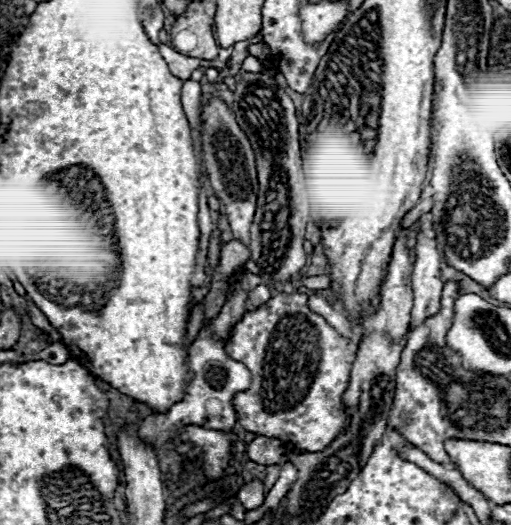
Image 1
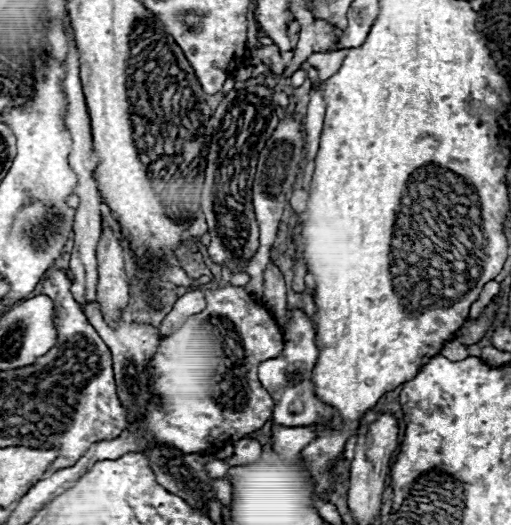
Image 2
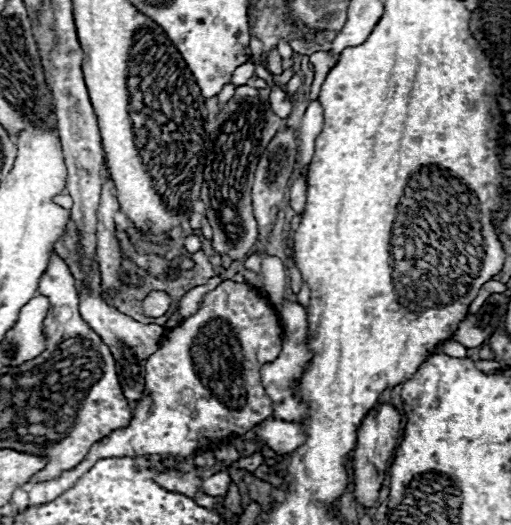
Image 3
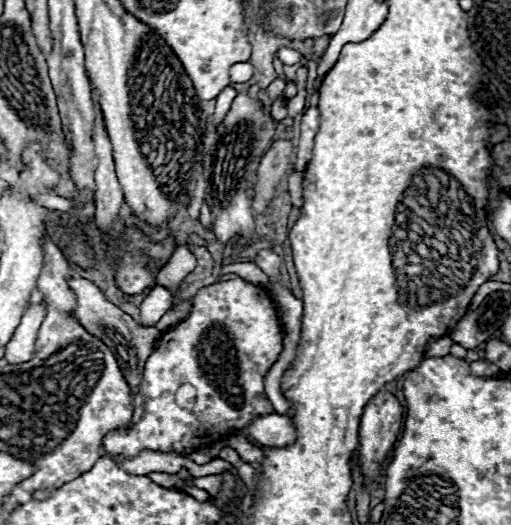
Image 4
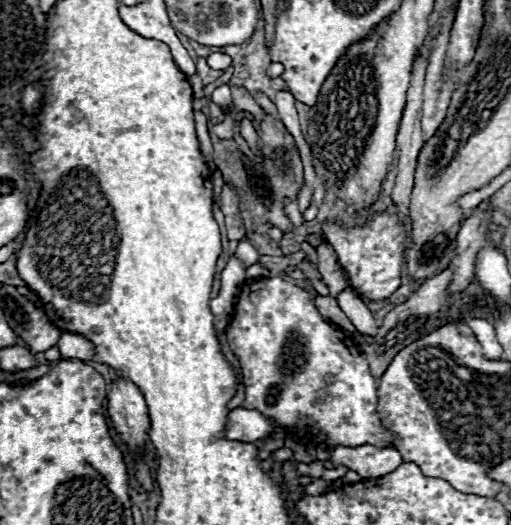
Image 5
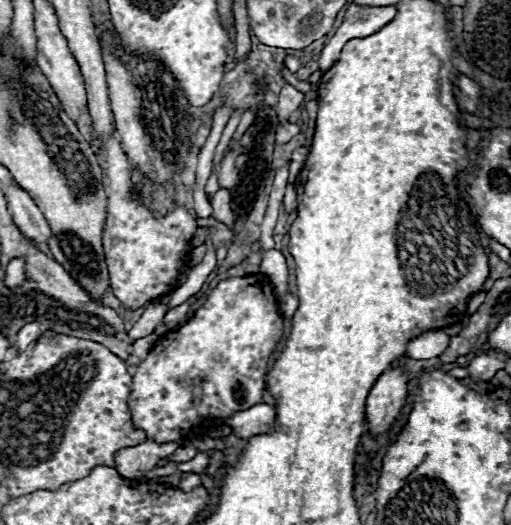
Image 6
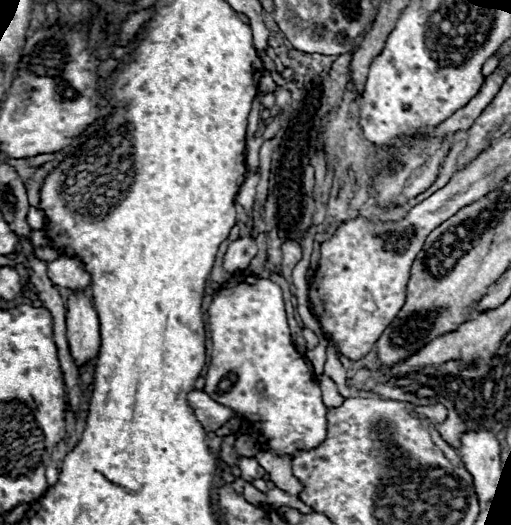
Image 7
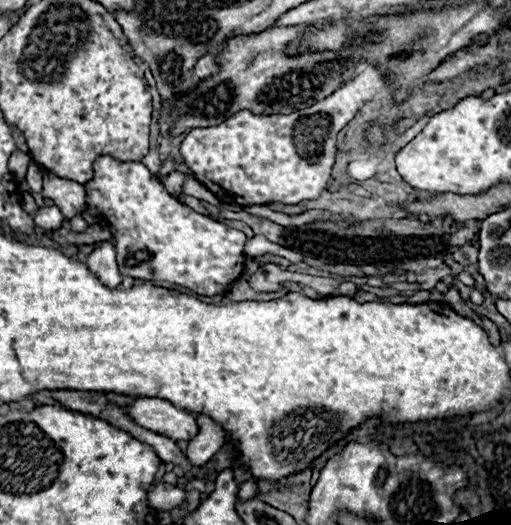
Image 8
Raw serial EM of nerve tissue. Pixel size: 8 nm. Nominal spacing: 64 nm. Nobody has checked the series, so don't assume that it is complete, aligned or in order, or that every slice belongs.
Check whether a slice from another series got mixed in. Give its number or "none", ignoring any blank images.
none

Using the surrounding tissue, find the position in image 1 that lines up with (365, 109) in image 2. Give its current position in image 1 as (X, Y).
(145, 109)

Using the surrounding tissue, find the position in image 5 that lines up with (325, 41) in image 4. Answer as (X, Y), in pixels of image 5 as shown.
(185, 41)

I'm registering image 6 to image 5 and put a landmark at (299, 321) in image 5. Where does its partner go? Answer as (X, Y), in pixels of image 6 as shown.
(211, 321)

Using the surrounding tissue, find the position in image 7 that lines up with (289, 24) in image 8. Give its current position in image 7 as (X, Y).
(494, 287)

